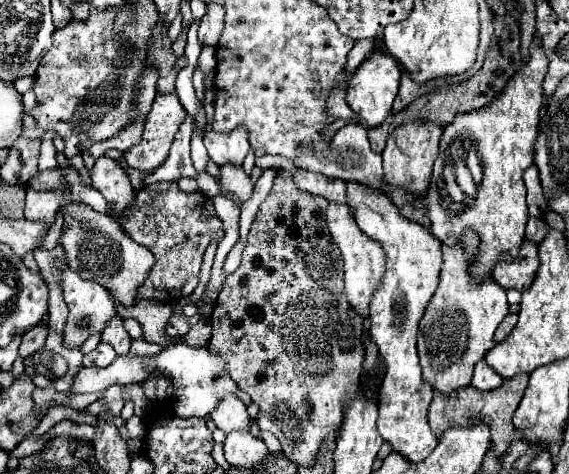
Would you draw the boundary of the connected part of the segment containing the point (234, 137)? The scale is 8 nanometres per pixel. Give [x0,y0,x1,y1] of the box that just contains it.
[203,127,249,165]

